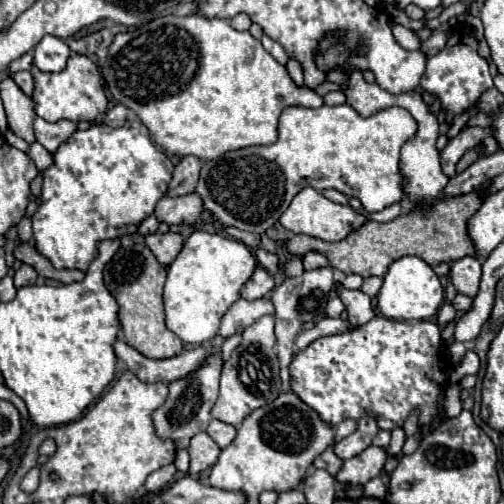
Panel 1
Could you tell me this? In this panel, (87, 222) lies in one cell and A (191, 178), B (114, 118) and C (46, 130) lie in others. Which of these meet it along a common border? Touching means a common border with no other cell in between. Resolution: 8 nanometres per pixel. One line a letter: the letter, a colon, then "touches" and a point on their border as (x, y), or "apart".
A: touches (170, 180)
B: touches (109, 126)
C: touches (64, 141)

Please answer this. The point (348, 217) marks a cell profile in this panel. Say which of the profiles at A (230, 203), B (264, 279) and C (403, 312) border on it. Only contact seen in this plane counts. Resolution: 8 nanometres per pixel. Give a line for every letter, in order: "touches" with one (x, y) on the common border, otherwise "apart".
A: touches (296, 195)
B: apart
C: apart

